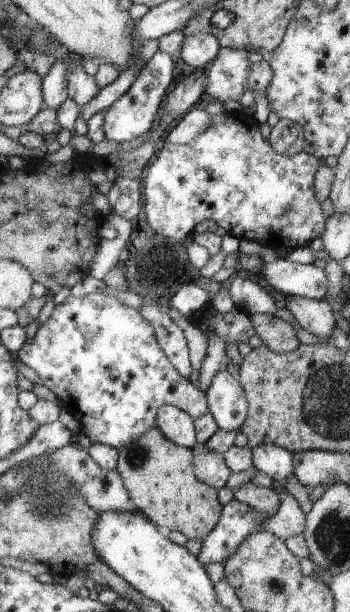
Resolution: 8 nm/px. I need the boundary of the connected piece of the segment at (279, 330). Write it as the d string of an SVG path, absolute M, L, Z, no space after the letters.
M270 314L250 316L255 334L262 339L263 345L278 354L290 353L301 346L296 337L296 328Z

